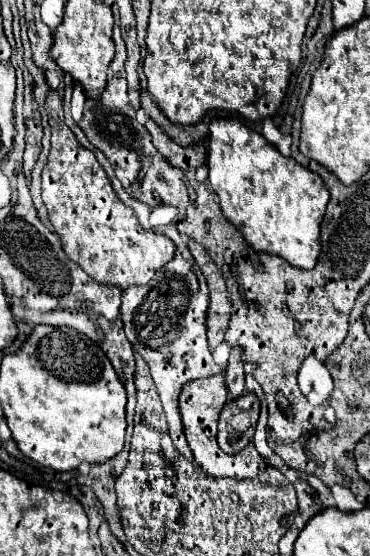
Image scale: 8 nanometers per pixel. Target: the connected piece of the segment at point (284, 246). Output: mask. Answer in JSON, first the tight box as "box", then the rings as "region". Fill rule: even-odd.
{"box":[208,118,330,270],"region":[[[218,118],[210,124],[210,144],[208,144],[208,170],[210,184],[218,194],[220,208],[230,224],[234,224],[246,244],[254,252],[268,252],[284,258],[296,268],[310,270],[318,264],[318,256],[322,252],[320,242],[320,224],[324,220],[324,212],[330,200],[330,192],[324,180],[300,166],[296,160],[282,156],[274,146],[266,142],[266,138],[254,130],[248,130],[240,120]]]}

